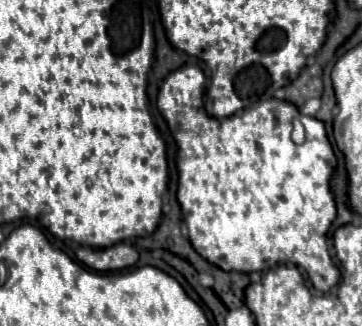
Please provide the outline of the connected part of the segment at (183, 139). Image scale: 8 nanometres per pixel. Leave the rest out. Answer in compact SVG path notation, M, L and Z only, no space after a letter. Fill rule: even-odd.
M195 64L181 66L179 70L171 72L157 96L157 106L163 112L169 130L179 146L177 200L181 204L183 220L189 228L189 240L193 248L211 264L223 270L237 270L247 274L267 270L273 264L291 262L307 272L311 284L317 290L333 290L341 274L329 254L327 232L337 214L335 196L329 184L337 166L337 156L327 138L325 124L313 116L301 114L295 104L277 98L257 102L229 118L213 118L203 108L203 94L205 72ZM295 118L305 126L303 144L295 144L291 140Z

